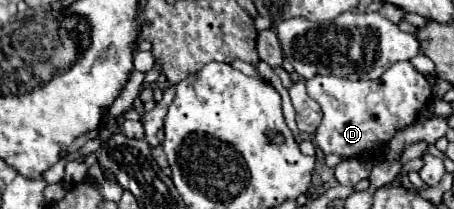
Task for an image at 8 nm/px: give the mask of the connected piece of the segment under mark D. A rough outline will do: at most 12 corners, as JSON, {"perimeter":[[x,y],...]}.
{"perimeter":[[410,61],[376,81],[316,75],[324,155],[372,159],[416,123],[430,83]]}

